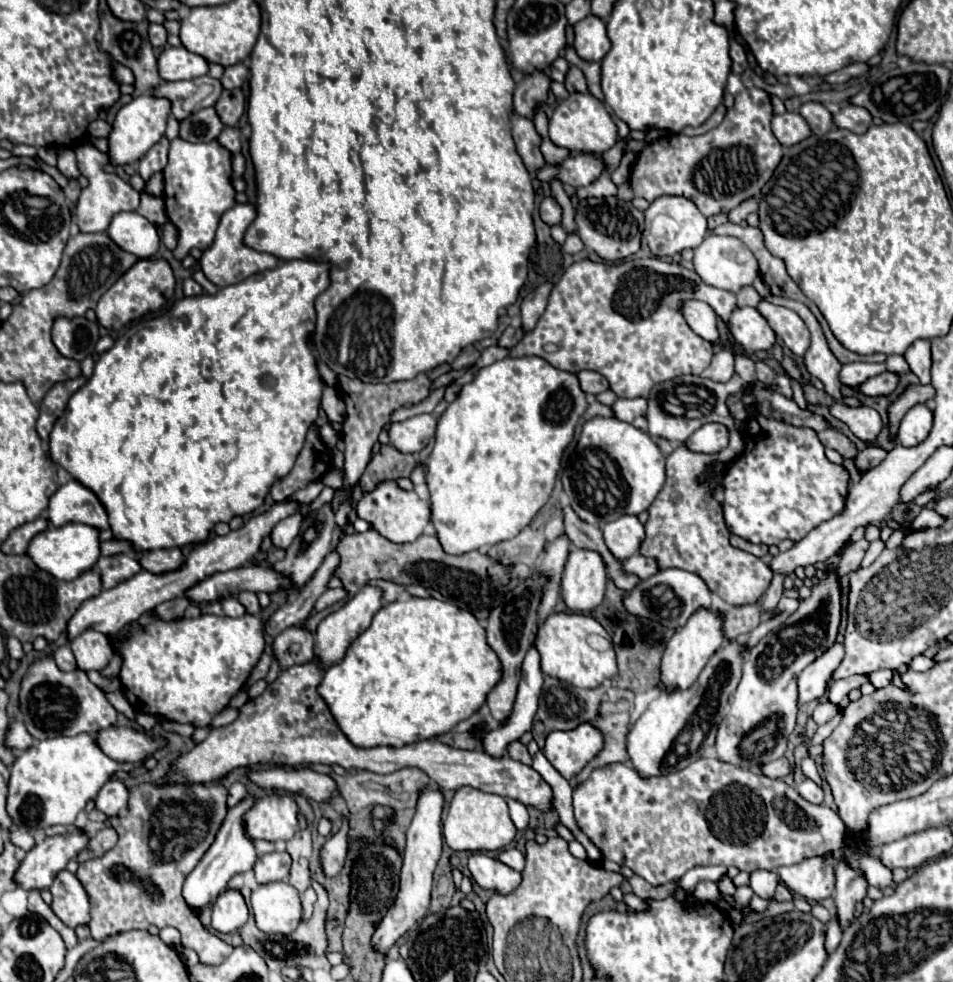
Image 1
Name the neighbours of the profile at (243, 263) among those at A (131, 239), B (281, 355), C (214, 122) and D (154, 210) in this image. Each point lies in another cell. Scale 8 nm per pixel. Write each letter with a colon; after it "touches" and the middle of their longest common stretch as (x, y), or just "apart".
A: apart
B: touches (250, 275)
C: apart
D: apart

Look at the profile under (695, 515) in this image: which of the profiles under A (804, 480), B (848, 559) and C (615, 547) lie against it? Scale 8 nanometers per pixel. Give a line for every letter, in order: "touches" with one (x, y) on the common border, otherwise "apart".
A: touches (724, 519)
B: apart
C: touches (640, 545)

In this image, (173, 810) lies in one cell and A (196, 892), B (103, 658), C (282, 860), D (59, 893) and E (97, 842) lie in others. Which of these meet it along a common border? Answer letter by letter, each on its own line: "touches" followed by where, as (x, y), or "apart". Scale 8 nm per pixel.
A: touches (197, 864)
B: apart
C: apart
D: touches (87, 893)
E: touches (107, 850)

